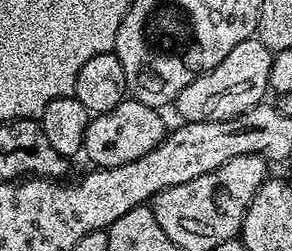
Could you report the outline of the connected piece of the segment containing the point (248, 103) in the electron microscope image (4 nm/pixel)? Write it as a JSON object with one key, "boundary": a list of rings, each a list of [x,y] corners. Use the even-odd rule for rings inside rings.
{"boundary":[[[259,36],[246,39],[208,73],[194,79],[177,95],[174,109],[180,112],[179,120],[185,121],[227,121],[229,117],[253,109],[269,96],[270,63],[273,50],[260,41]]]}

